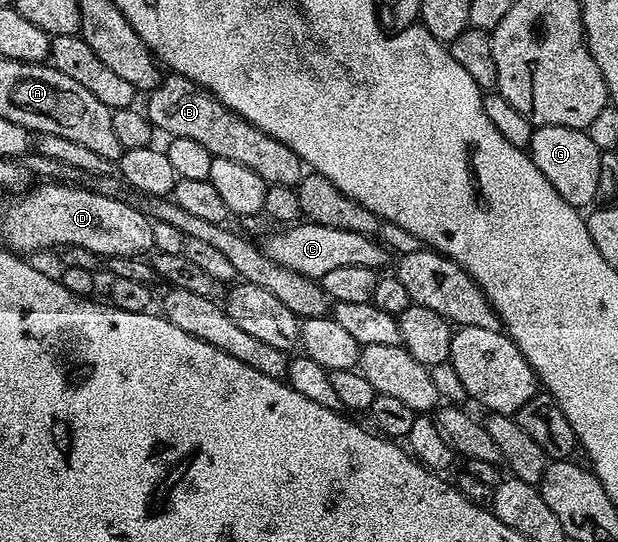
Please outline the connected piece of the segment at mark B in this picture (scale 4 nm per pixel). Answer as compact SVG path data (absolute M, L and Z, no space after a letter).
M175 75L165 76L160 86L147 94L146 101L146 112L153 130L160 132L161 129L172 137L194 139L195 142L202 143L213 157L242 163L242 167L250 167L250 171L262 175L262 179L269 185L295 187L304 178L304 162L298 155L294 155L294 151L290 151L290 147L286 147L286 143L278 143L278 139L266 135L266 131L258 131L254 123L230 111L230 107L223 105L213 93L190 79Z

